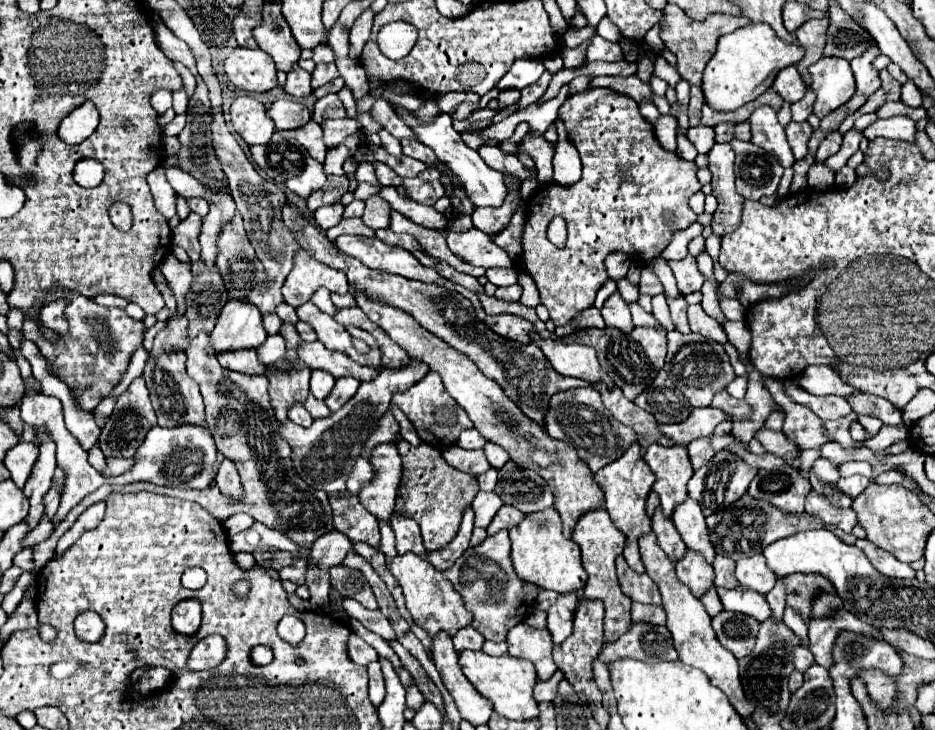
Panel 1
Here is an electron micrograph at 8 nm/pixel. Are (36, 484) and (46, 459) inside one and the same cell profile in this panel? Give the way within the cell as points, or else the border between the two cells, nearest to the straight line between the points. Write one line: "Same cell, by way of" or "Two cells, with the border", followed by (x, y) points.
Same cell, by way of (43, 472)

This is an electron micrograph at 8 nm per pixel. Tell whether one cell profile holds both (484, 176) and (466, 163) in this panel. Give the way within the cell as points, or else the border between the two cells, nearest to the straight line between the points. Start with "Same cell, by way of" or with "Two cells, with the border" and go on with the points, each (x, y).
Same cell, by way of (483, 176)

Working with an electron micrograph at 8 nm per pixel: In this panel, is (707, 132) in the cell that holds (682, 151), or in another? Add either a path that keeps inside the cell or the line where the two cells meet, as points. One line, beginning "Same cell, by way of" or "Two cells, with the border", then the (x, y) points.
Two cells, with the border (686, 132), (687, 139), (689, 139), (689, 141), (695, 146), (695, 149), (697, 149), (698, 154)

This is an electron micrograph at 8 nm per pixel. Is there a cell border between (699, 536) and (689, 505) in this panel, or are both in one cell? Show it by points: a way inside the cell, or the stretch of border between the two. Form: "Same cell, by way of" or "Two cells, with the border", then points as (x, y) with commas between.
Same cell, by way of (690, 522)

